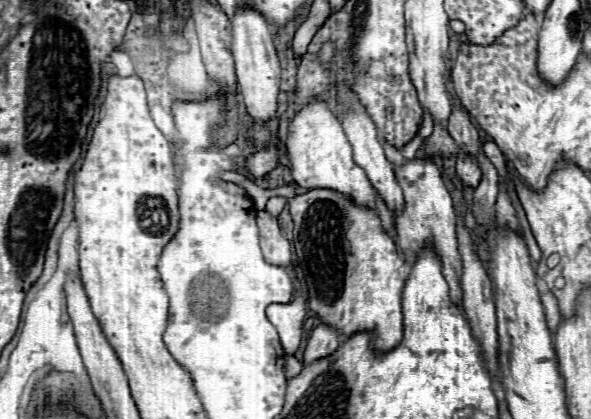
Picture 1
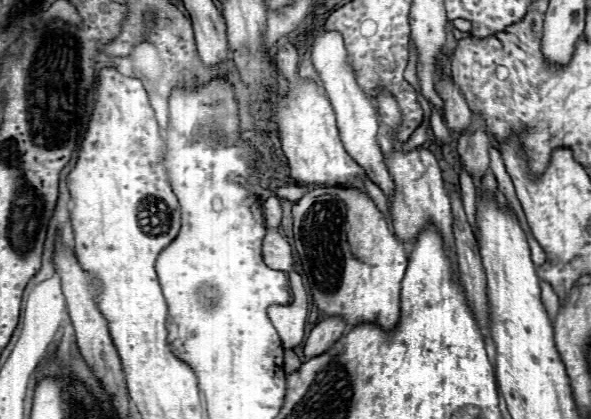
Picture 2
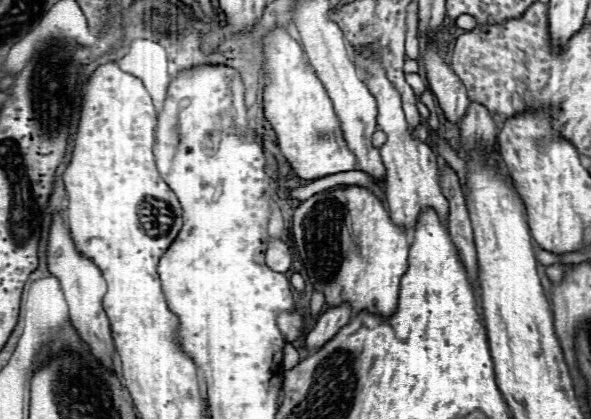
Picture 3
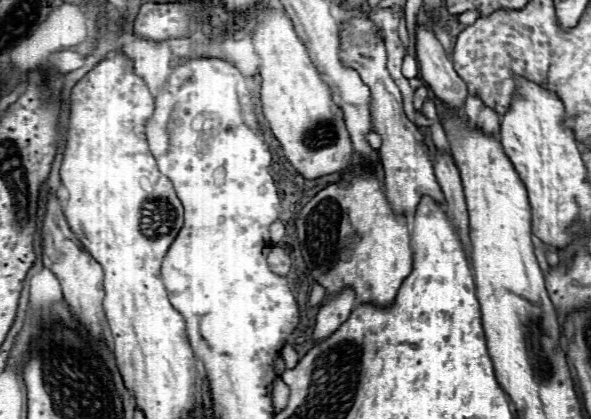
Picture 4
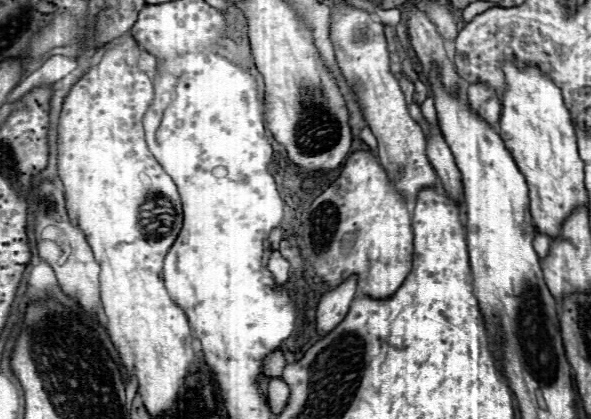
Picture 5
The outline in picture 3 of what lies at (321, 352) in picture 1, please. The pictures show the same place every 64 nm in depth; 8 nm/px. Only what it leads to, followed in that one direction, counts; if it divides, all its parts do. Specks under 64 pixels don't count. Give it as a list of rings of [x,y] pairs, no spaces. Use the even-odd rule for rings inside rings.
[[[338,304],[334,308],[326,308],[314,326],[314,330],[306,336],[308,350],[322,348],[342,326],[346,326],[352,318],[352,308],[350,304]]]

